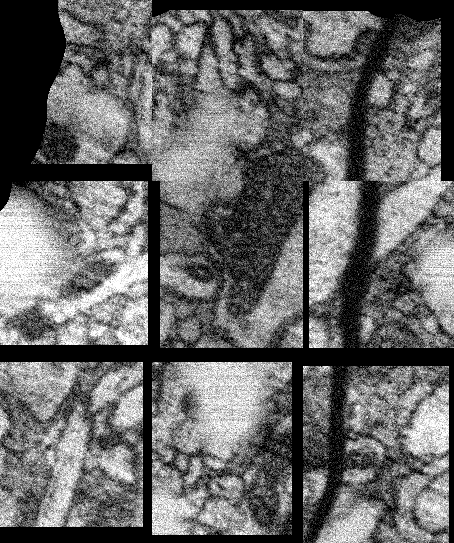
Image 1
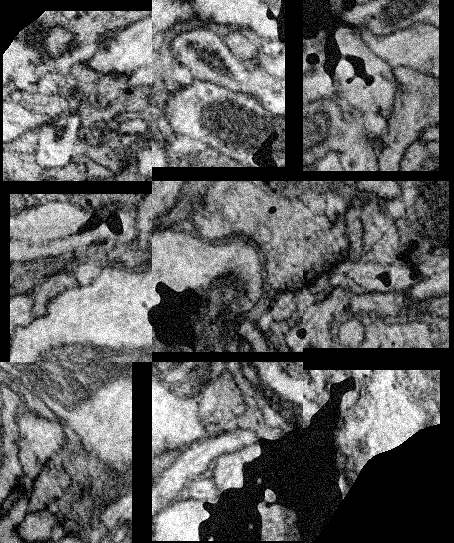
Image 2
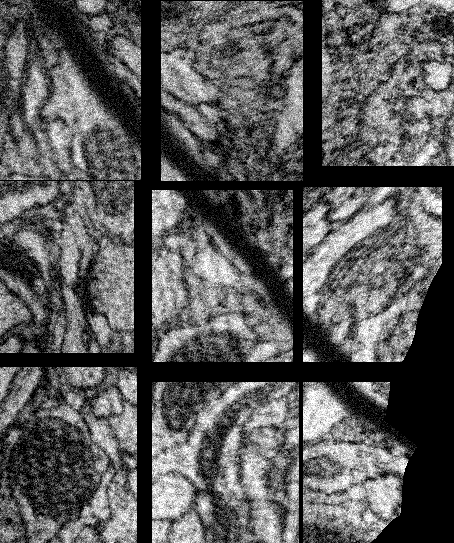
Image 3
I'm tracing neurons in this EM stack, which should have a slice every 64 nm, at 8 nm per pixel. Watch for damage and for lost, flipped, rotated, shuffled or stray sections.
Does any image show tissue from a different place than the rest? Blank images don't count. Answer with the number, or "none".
none

